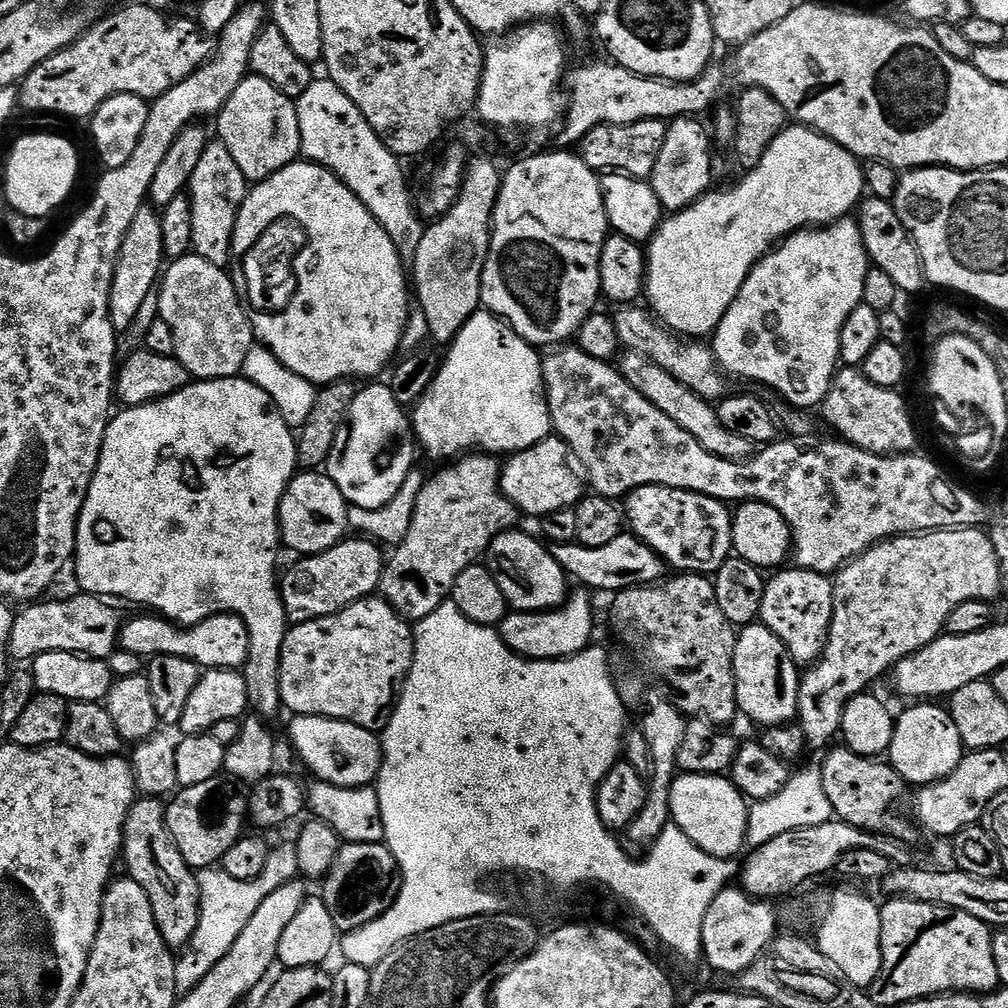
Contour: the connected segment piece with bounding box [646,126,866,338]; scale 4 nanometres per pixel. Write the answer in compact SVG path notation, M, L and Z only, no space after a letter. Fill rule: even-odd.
M788 126L783 132L779 132L770 142L770 146L762 154L762 158L752 168L747 169L746 174L740 180L737 188L728 188L725 192L709 191L700 197L696 203L685 208L683 212L669 215L667 219L661 223L656 230L656 235L652 237L646 248L646 301L647 307L650 309L653 317L659 320L669 332L675 332L685 338L708 338L716 331L718 322L724 317L724 312L732 302L738 290L742 286L742 282L746 282L748 272L755 266L760 259L768 252L772 251L785 236L792 235L793 232L807 230L813 226L827 226L833 220L839 220L847 217L848 212L857 207L861 203L862 197L865 195L864 186L864 169L861 161L850 150L846 150L842 146L838 146L838 142L834 142L830 138L826 138L821 132L815 132L813 128L805 128L803 126Z

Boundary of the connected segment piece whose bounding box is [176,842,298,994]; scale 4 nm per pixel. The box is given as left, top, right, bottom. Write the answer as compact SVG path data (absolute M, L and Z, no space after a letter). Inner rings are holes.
M295 843L280 844L268 853L266 870L257 880L238 882L230 878L223 870L204 870L199 873L200 881L200 917L198 930L188 947L179 953L176 962L176 986L181 993L187 994L198 986L210 974L210 970L234 946L242 926L254 918L254 910L262 906L266 894L274 894L278 886L286 886L288 881L297 879L298 858Z

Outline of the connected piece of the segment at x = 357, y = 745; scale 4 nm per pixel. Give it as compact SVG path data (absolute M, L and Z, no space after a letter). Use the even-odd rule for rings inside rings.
M321 716L291 717L288 736L300 755L300 760L313 772L316 780L325 780L342 788L363 788L371 785L380 774L380 763L384 757L379 735L350 722L331 720Z

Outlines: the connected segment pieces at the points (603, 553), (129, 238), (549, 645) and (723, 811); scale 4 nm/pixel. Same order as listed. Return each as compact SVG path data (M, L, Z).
M622 534L614 538L614 542L606 542L606 546L586 546L573 542L553 544L550 551L565 577L573 581L576 579L588 588L597 588L607 594L615 594L627 588L640 588L643 584L655 584L666 572L666 565L660 555L631 534Z
M151 206L140 209L140 213L134 218L130 230L120 247L120 256L116 260L116 273L112 279L112 293L110 294L110 318L116 327L117 333L124 334L124 331L135 322L140 316L140 311L144 308L144 303L148 300L148 295L152 292L152 287L156 284L156 279L161 279L162 269L166 264L166 255L163 248L163 234L161 213Z
M569 595L566 606L546 612L509 611L498 626L498 631L506 646L525 660L564 660L567 656L577 656L593 643L592 640L592 604L584 596Z
M680 774L673 779L672 789L670 790L671 823L680 828L682 834L686 834L686 838L690 838L690 842L694 842L694 846L698 846L706 854L710 854L714 858L731 860L739 857L740 851L742 851L741 853L745 851L748 839L749 807L749 801L734 787L727 775L690 776Z

